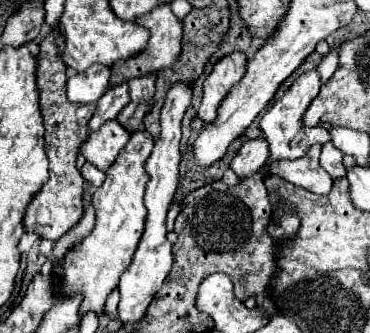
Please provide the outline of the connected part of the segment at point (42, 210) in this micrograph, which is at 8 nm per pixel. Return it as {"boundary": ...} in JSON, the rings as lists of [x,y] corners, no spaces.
{"boundary":[[[51,27],[45,39],[39,41],[39,55],[37,55],[37,87],[39,87],[39,105],[45,125],[45,153],[49,155],[49,181],[43,185],[31,199],[25,209],[25,229],[41,235],[43,239],[57,241],[65,235],[81,217],[83,217],[83,177],[75,167],[75,157],[79,155],[81,143],[89,137],[87,123],[95,113],[95,105],[79,105],[71,103],[65,95],[65,81],[67,81],[67,67],[59,59],[63,51],[65,39],[61,31]]]}

